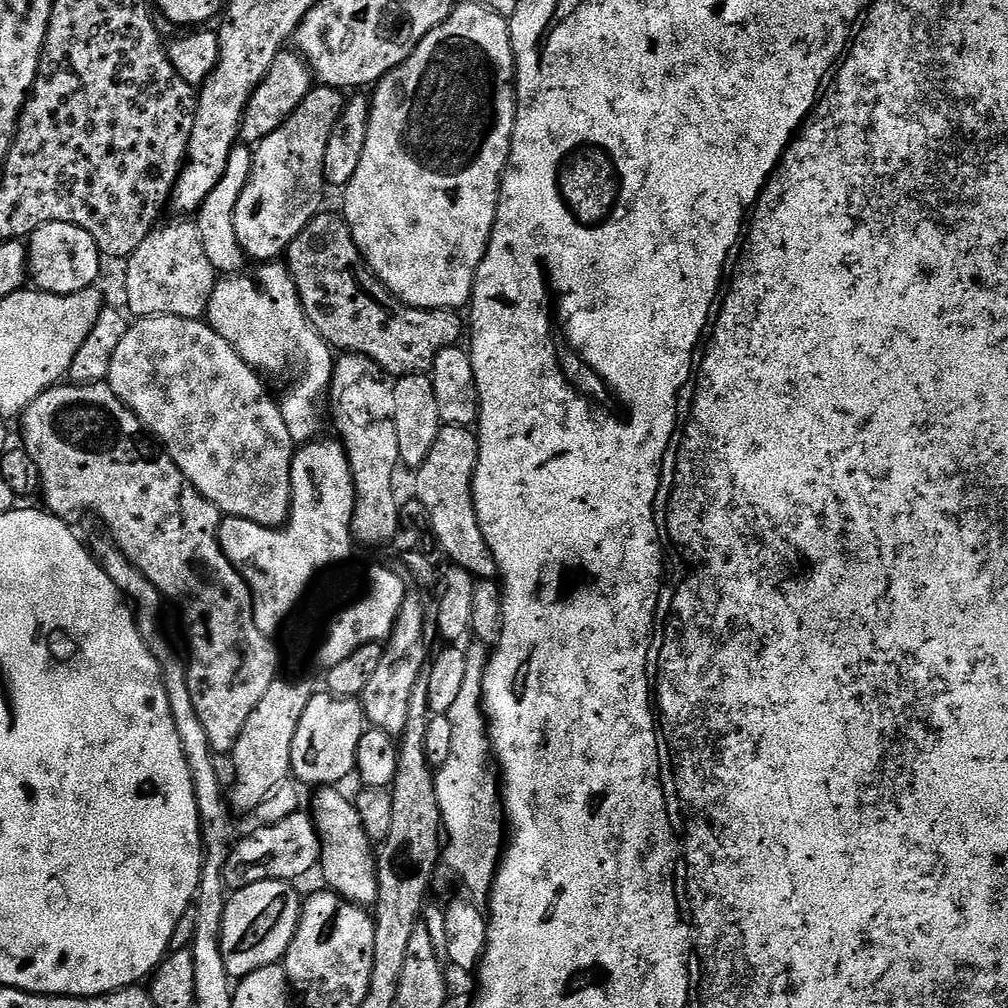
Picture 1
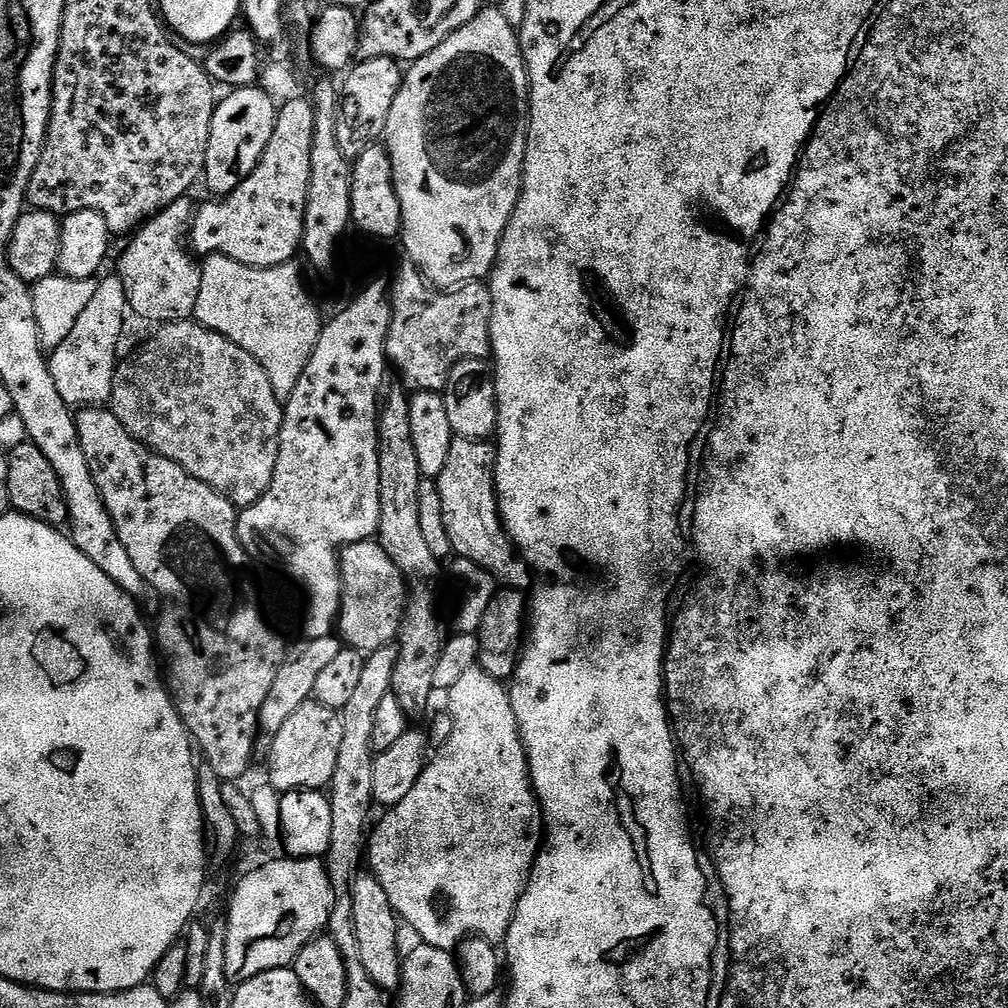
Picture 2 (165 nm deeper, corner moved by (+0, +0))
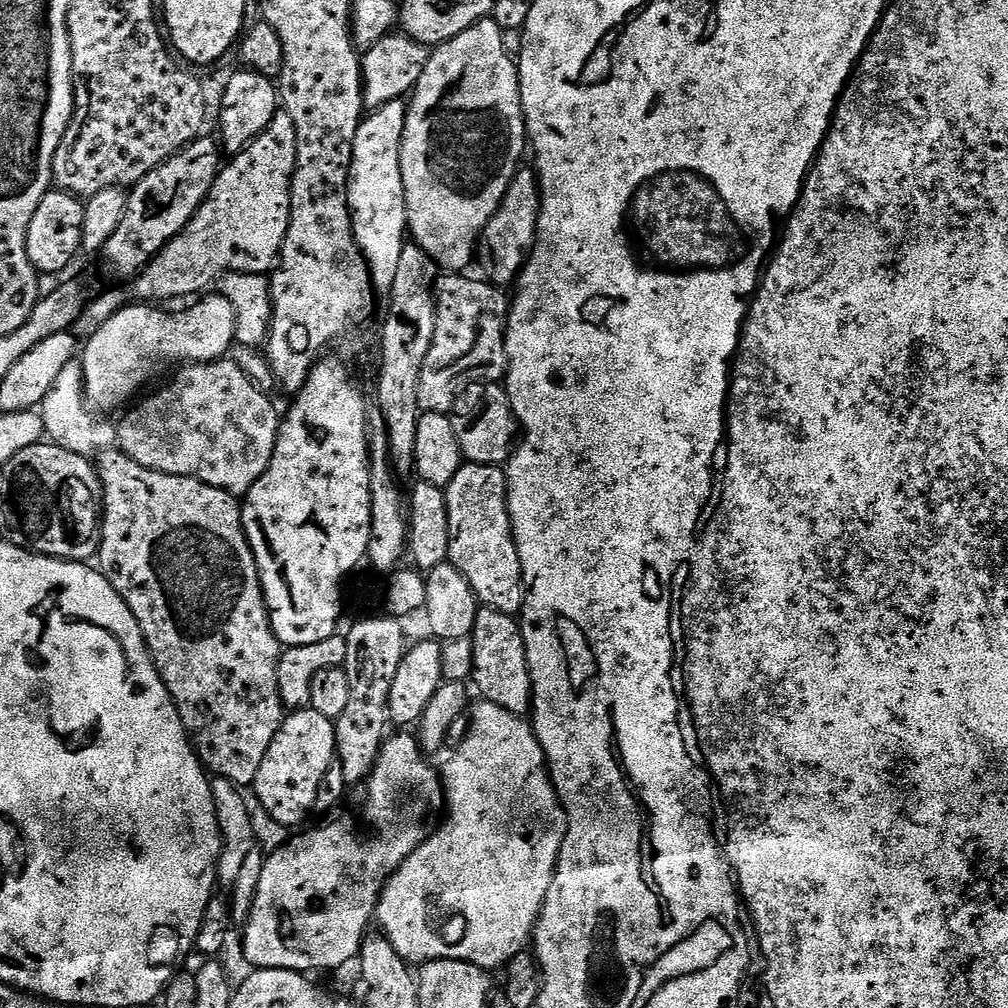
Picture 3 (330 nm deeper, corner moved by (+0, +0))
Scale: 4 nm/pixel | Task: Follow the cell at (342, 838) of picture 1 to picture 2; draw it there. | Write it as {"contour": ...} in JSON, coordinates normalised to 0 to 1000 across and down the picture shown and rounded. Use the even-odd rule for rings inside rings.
{"contour":[[[368,867],[354,868],[353,874],[349,877],[349,890],[351,931],[355,931],[355,946],[359,946],[359,958],[363,958],[363,966],[367,966],[367,970],[377,979],[378,984],[392,985],[397,978],[399,963],[398,918],[395,916],[392,903],[387,899],[387,891],[383,891],[383,885]]]}

